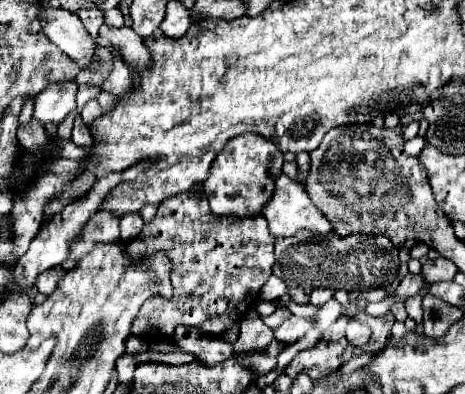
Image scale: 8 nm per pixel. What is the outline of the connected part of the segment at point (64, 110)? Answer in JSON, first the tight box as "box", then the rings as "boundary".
{"box":[35,82,77,124],"boundary":[[[61,82],[61,84],[51,84],[41,92],[41,96],[35,96],[35,118],[43,124],[47,122],[63,122],[73,110],[77,108],[77,82]]]}

